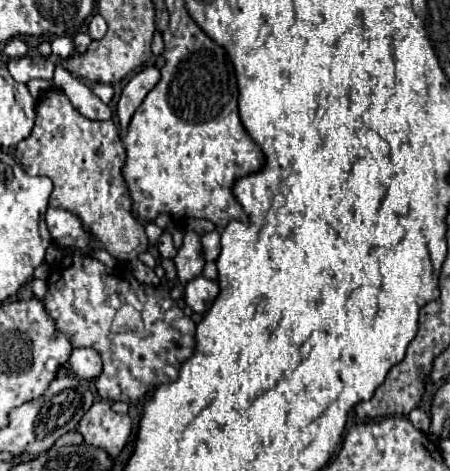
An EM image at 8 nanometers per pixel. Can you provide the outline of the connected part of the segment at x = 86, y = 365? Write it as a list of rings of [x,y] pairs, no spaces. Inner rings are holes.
[[[86,347],[72,349],[68,365],[78,379],[96,379],[102,371],[102,359],[98,351],[86,349]]]

